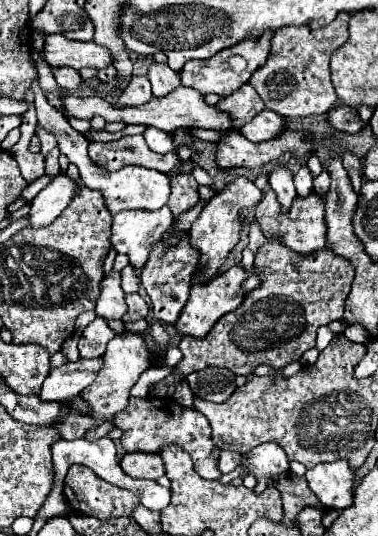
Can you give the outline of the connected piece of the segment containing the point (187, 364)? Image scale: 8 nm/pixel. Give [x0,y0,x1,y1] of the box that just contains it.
[155,240,353,398]

